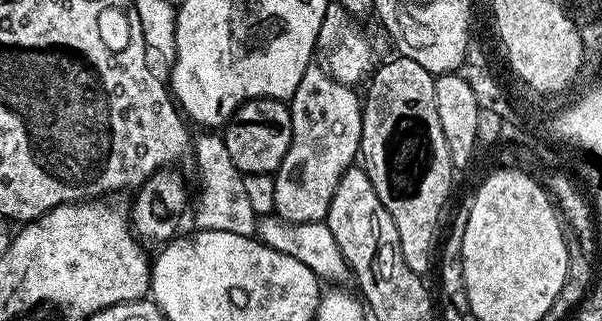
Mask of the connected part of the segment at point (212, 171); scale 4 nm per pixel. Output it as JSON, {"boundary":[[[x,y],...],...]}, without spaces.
{"boundary":[[[203,135],[193,143],[197,171],[201,177],[201,195],[197,201],[195,224],[197,229],[230,231],[244,237],[254,236],[257,225],[255,207],[247,193],[244,174],[238,171],[228,154],[224,136]]]}

